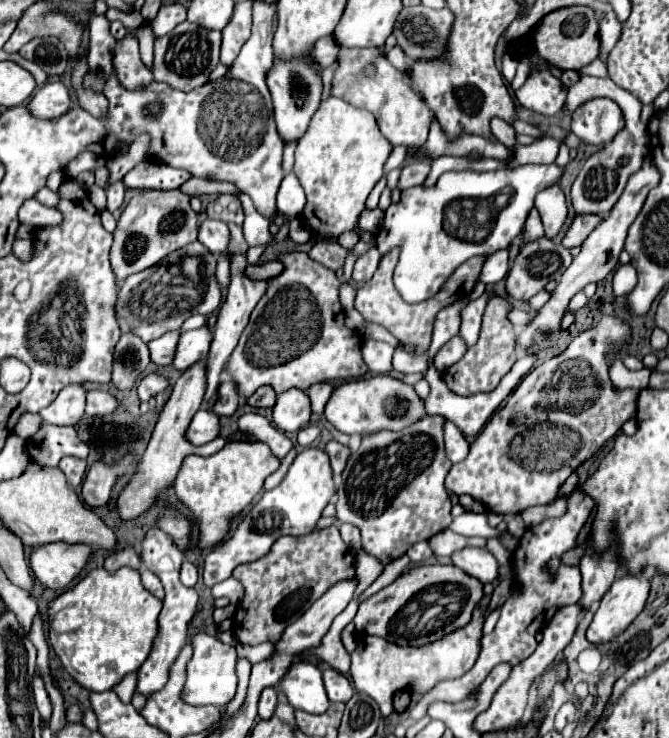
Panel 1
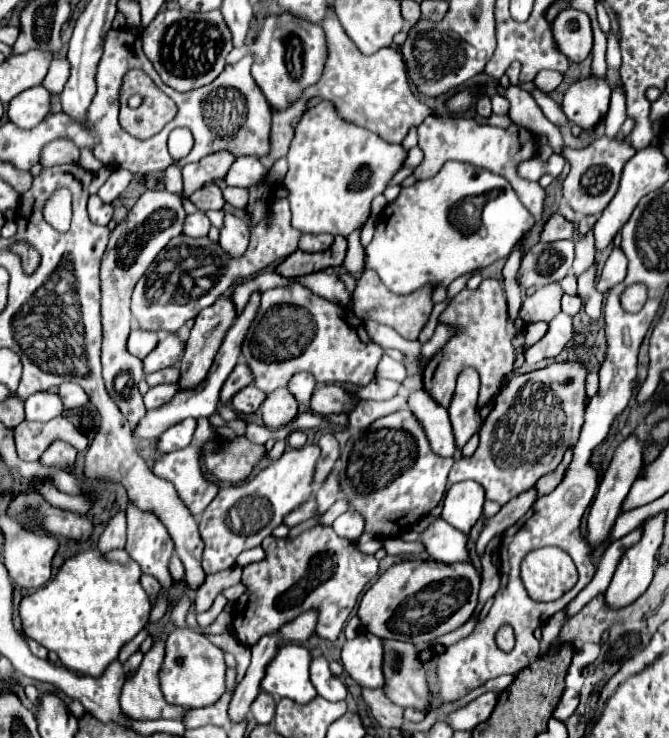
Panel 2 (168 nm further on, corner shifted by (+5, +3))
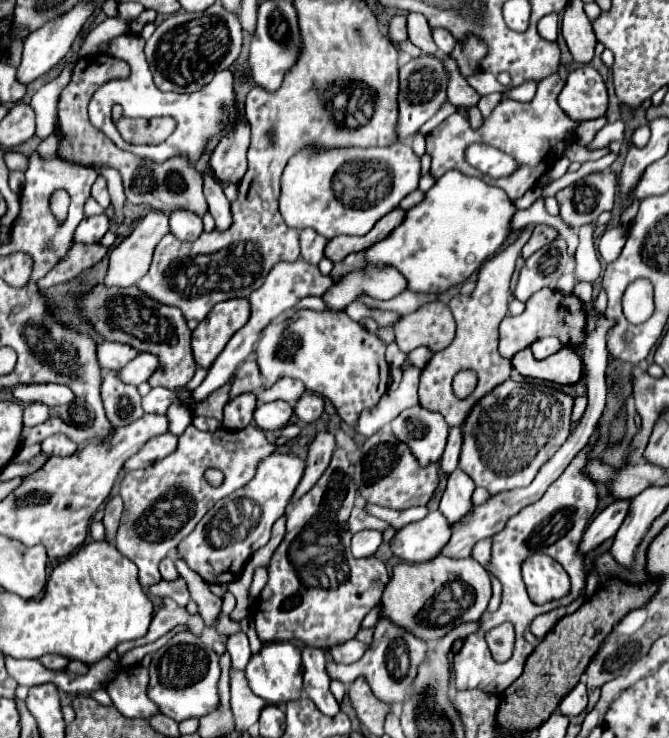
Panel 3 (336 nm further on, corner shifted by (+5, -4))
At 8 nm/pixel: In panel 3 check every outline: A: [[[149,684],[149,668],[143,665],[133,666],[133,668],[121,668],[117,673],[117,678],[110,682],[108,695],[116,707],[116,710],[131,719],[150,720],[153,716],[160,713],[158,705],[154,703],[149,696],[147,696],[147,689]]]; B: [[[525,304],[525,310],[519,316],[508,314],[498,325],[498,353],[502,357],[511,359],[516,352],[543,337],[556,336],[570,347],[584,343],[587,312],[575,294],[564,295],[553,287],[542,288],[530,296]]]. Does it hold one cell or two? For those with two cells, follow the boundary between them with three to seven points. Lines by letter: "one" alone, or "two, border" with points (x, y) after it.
A: one
B: one

